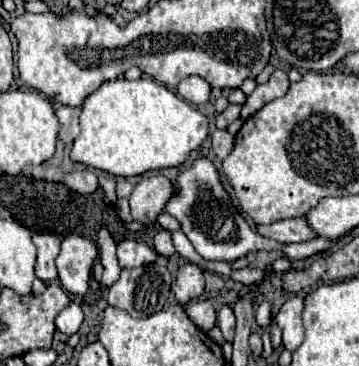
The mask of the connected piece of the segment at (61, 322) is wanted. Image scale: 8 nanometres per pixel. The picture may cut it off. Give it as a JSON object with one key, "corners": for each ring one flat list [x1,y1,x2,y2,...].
{"corners":[[72,302,68,308,64,308,64,310,58,314,58,318,56,318,56,328,58,328,60,332,72,336,74,332,78,332,82,320,84,320,82,308,80,308,76,302]]}

